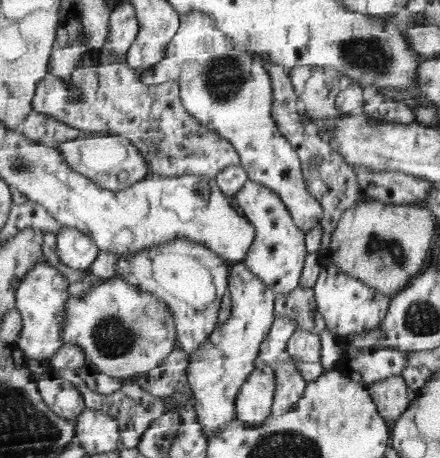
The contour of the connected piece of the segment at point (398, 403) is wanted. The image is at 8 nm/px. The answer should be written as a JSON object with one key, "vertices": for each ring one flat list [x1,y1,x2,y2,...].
{"vertices":[[402,374,371,383,367,387,378,411,386,420,400,419,411,404,411,389]]}

